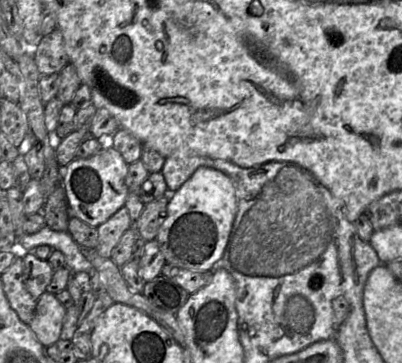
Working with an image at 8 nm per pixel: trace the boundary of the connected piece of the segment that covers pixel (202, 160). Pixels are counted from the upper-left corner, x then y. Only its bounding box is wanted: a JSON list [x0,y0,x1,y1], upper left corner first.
[161,151,227,194]

